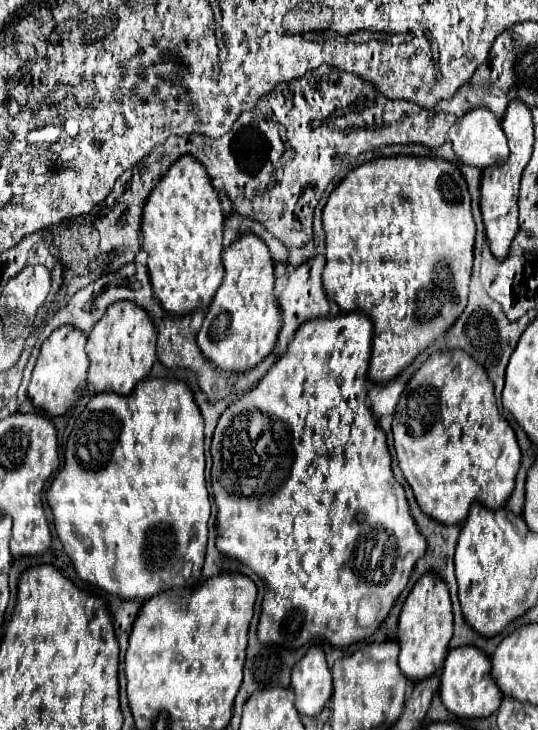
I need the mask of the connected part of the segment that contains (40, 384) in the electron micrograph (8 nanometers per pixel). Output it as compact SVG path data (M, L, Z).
M68 326L58 328L44 340L28 386L28 396L36 408L46 410L50 416L62 416L70 406L78 402L82 390L86 388L86 374L88 374L88 356L84 344L86 334L82 330Z

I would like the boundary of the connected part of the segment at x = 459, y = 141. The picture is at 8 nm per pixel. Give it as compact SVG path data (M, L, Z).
M474 108L466 116L462 116L448 132L452 142L454 154L460 158L462 164L472 168L488 168L488 166L502 166L508 160L508 144L502 132L500 120L488 108Z

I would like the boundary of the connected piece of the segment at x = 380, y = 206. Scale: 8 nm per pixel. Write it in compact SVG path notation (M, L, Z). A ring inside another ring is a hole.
M414 156L374 158L354 168L334 188L322 220L326 232L324 290L340 310L364 312L372 320L374 342L368 376L376 384L386 384L408 368L438 336L446 334L466 308L476 234L468 186L460 170L446 160Z

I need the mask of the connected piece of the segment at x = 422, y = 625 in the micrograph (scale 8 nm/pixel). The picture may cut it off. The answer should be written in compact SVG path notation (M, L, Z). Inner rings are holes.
M424 574L408 594L398 622L398 644L400 644L400 670L408 680L420 682L434 672L438 672L444 664L444 656L448 654L448 642L452 638L452 604L448 586L438 574Z

